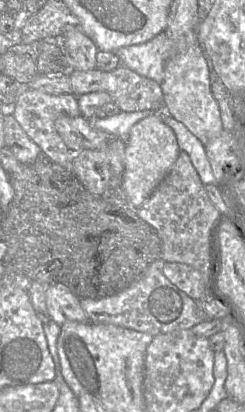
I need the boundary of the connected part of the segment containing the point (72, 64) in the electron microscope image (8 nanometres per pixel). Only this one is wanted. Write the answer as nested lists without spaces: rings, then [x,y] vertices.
[[[70,26],[64,31],[64,55],[68,63],[68,72],[74,70],[88,71],[96,69],[98,48],[87,37],[80,26]]]

